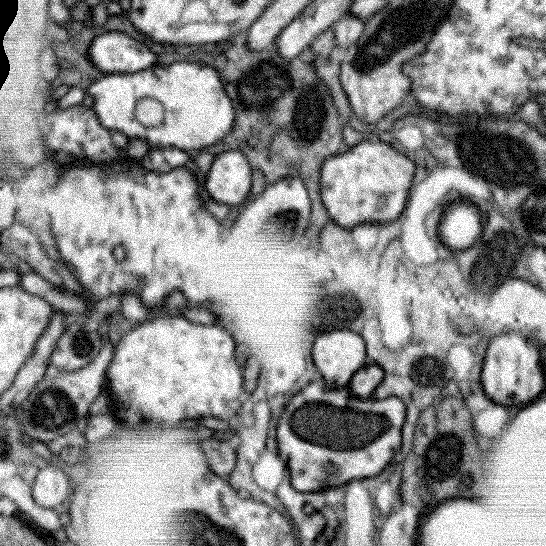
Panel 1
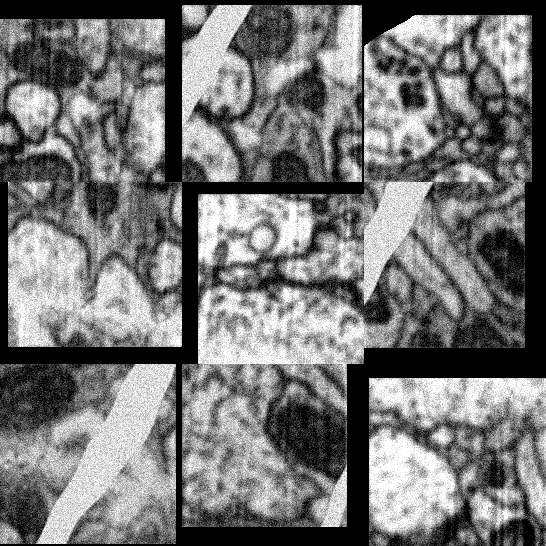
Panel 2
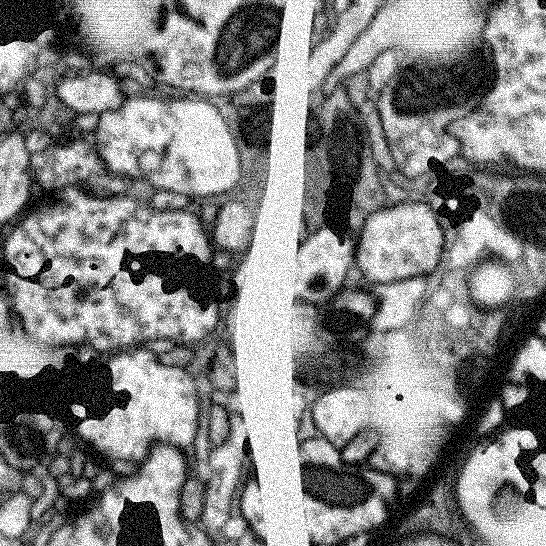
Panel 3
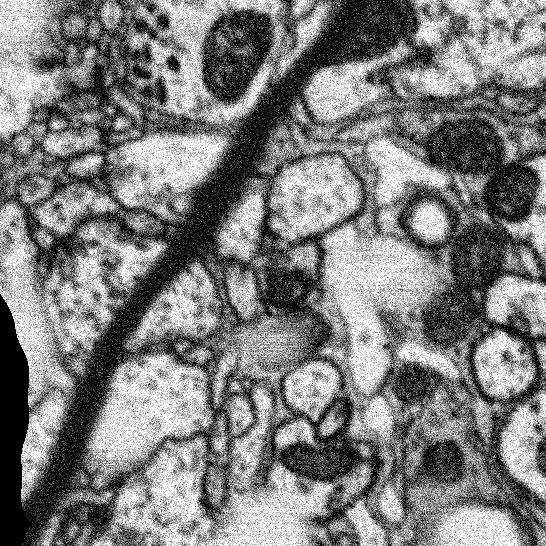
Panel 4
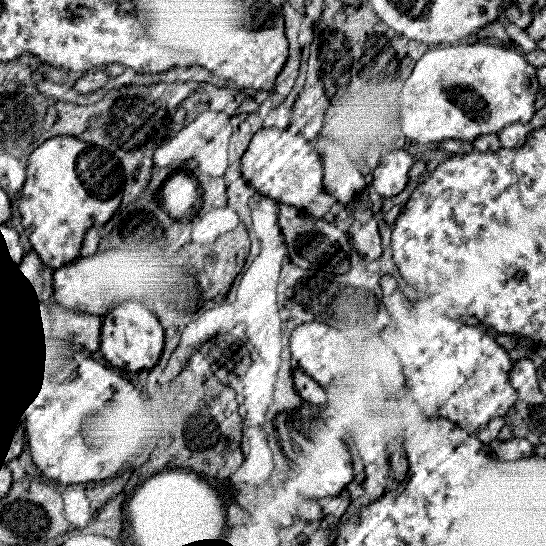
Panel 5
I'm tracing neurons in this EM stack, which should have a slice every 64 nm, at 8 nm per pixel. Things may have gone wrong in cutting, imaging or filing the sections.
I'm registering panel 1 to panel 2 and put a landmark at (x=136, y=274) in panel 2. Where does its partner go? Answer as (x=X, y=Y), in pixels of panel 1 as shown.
(x=266, y=186)

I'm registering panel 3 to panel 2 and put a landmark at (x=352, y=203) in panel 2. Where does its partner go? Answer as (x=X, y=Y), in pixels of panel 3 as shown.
(x=58, y=115)

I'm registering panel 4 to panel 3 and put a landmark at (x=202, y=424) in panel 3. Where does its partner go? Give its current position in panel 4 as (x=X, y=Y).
(x=220, y=417)

